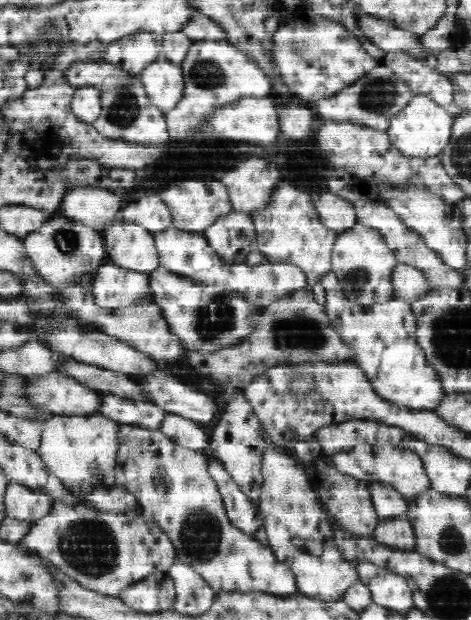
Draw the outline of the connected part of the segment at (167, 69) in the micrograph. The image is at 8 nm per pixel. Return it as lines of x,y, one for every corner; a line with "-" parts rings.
163,57
144,67
138,77
152,104
163,112
171,111
183,96
185,79
182,68

